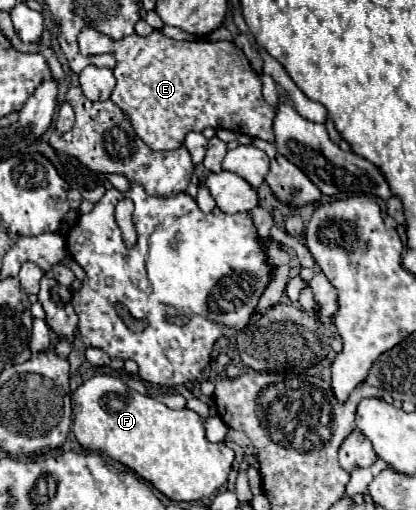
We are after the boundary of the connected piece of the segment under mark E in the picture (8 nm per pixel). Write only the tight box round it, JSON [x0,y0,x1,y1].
[78,27,274,151]

